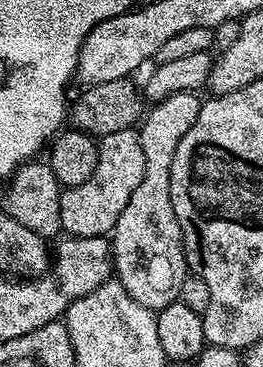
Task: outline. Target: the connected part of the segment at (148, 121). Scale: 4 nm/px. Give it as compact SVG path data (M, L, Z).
M194 91L173 93L169 97L158 100L155 107L142 116L137 130L141 149L145 153L145 174L141 176L141 185L133 189L133 197L129 197L129 205L121 209L121 217L117 217L115 230L110 236L113 271L122 287L133 297L133 301L141 301L150 311L158 313L162 307L176 302L179 290L189 274L187 258L183 252L181 225L177 225L177 213L173 213L173 201L169 193L169 169L173 169L173 153L177 153L177 145L181 145L181 137L189 133L193 121L197 121L200 96Z

